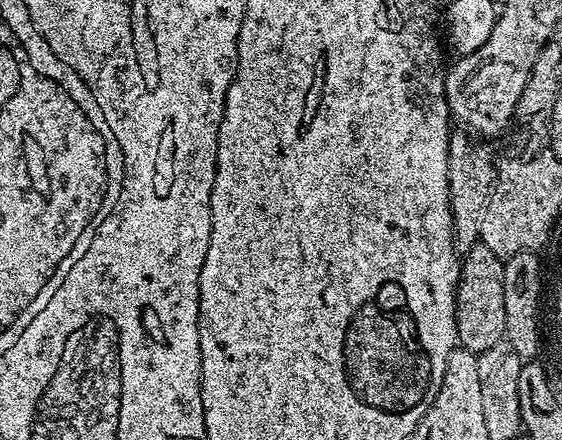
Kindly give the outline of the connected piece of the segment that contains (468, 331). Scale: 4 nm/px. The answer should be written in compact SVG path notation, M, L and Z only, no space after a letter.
M478 243L463 254L457 295L457 339L460 348L479 354L505 341L507 310L503 303L505 261L491 247Z

